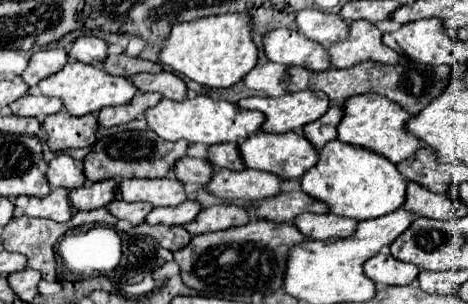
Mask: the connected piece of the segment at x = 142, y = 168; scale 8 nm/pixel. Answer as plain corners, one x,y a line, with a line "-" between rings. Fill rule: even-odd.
152,130
118,132
100,138
88,156
84,158
84,176
88,182
100,182
106,178
164,178
174,162
186,152
186,142
166,142

